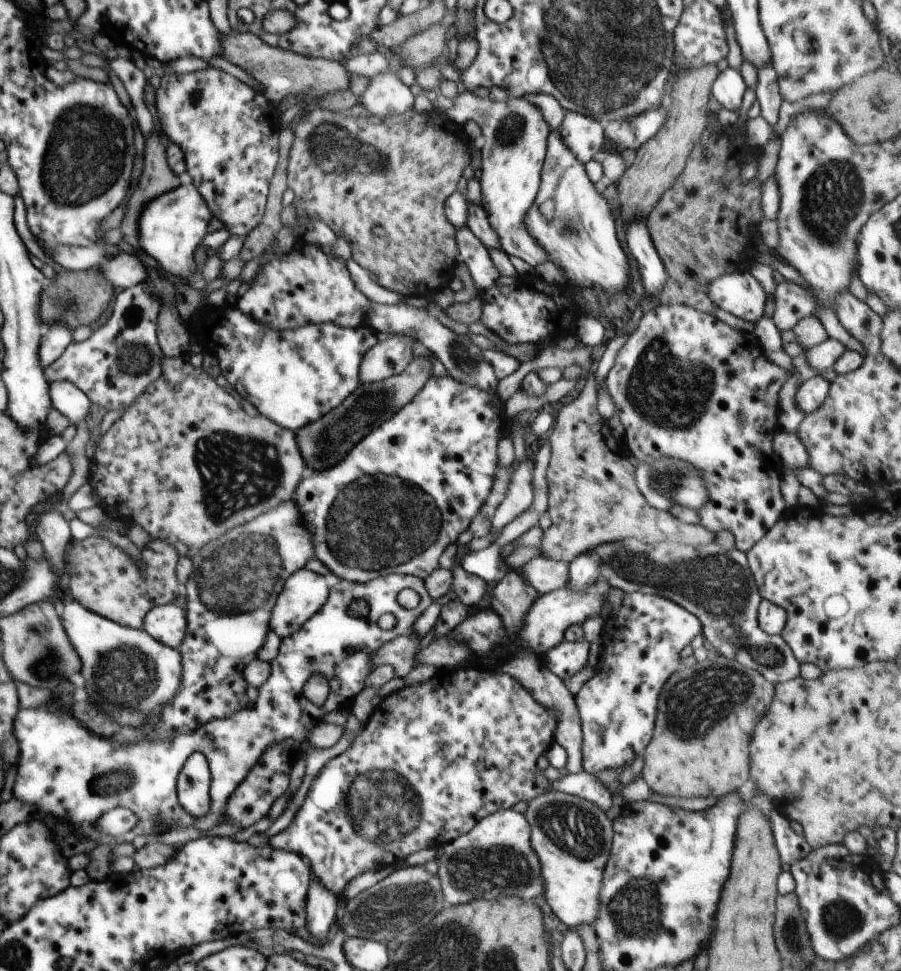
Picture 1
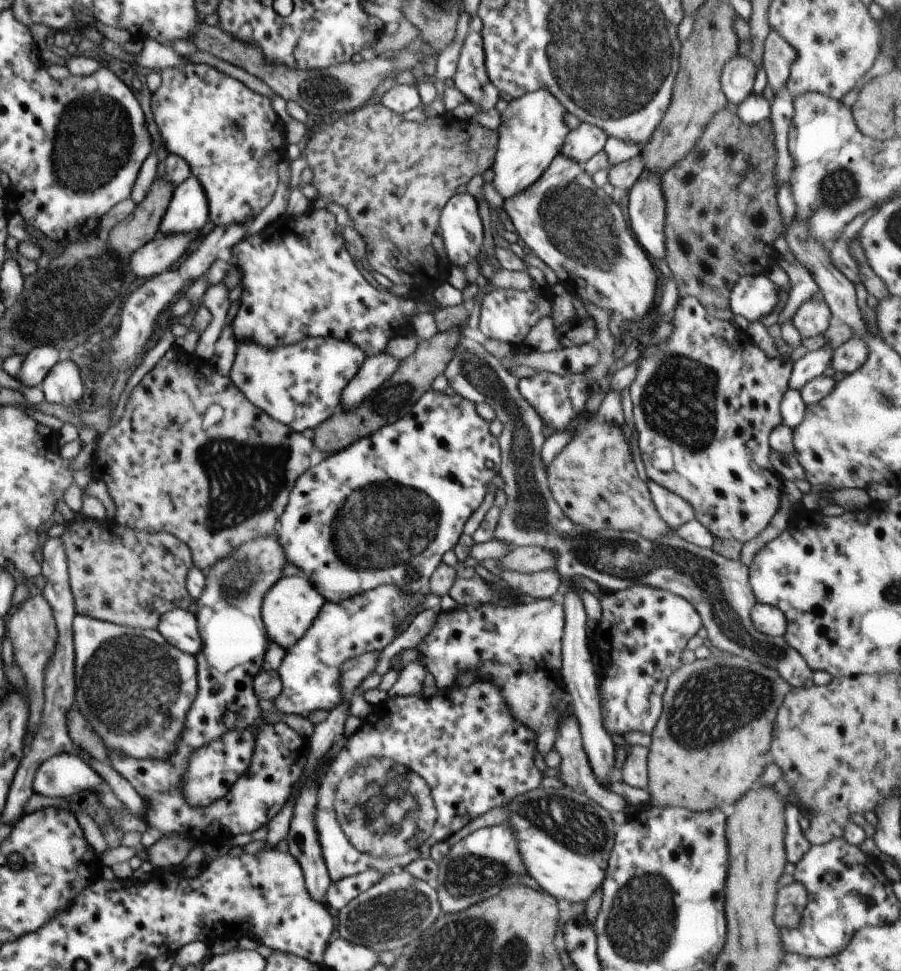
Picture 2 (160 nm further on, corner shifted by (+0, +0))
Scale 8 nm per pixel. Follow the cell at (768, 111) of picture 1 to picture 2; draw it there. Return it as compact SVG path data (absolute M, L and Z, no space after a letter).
M772 29L765 39L763 63L767 72L767 83L772 86L774 94L787 84L790 69L795 59L795 50Z

